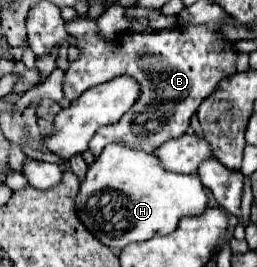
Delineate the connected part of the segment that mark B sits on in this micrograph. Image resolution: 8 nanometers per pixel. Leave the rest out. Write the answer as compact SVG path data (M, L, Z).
M76 19L68 23L68 33L74 35L78 39L78 47L82 51L80 59L70 63L70 69L66 71L66 79L64 79L64 95L70 101L77 99L84 91L92 88L100 83L110 81L110 77L118 77L118 75L130 75L136 77L141 86L140 101L136 101L136 105L114 125L106 125L98 129L98 135L92 137L90 141L90 151L94 157L98 157L102 153L102 149L108 143L126 143L128 147L136 149L136 151L144 151L144 153L154 153L164 141L180 137L186 133L188 125L190 125L190 117L192 113L198 109L198 105L214 93L216 85L220 83L220 79L232 75L236 69L236 51L232 47L230 41L222 39L216 29L222 23L206 23L206 25L176 25L172 29L164 29L158 33L124 33L118 39L118 49L112 49L108 41L104 41L98 31L94 21L90 19Z

